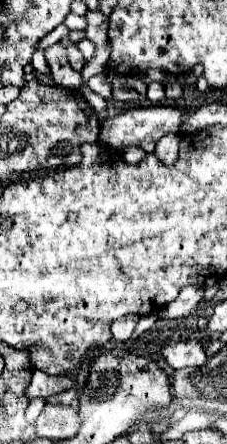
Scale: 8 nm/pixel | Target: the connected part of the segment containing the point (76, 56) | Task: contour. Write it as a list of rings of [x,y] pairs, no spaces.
[[[71,45],[71,47],[67,47],[67,53],[69,53],[69,63],[71,63],[71,67],[73,67],[75,71],[81,71],[83,65],[85,65],[85,59],[83,59],[81,51],[79,51],[75,45]]]

